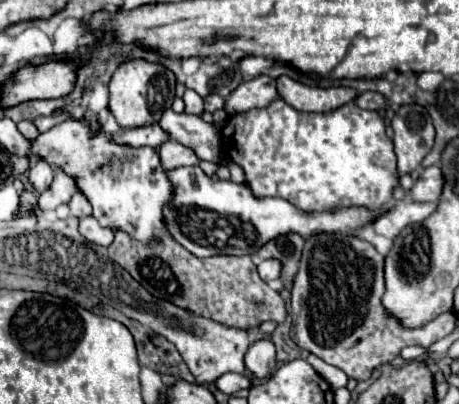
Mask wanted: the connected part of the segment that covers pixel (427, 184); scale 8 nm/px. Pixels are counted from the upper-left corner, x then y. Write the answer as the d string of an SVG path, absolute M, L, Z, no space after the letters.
M429 166L421 172L419 180L409 190L409 196L415 202L437 202L441 196L441 186L443 186L443 176L439 166Z

